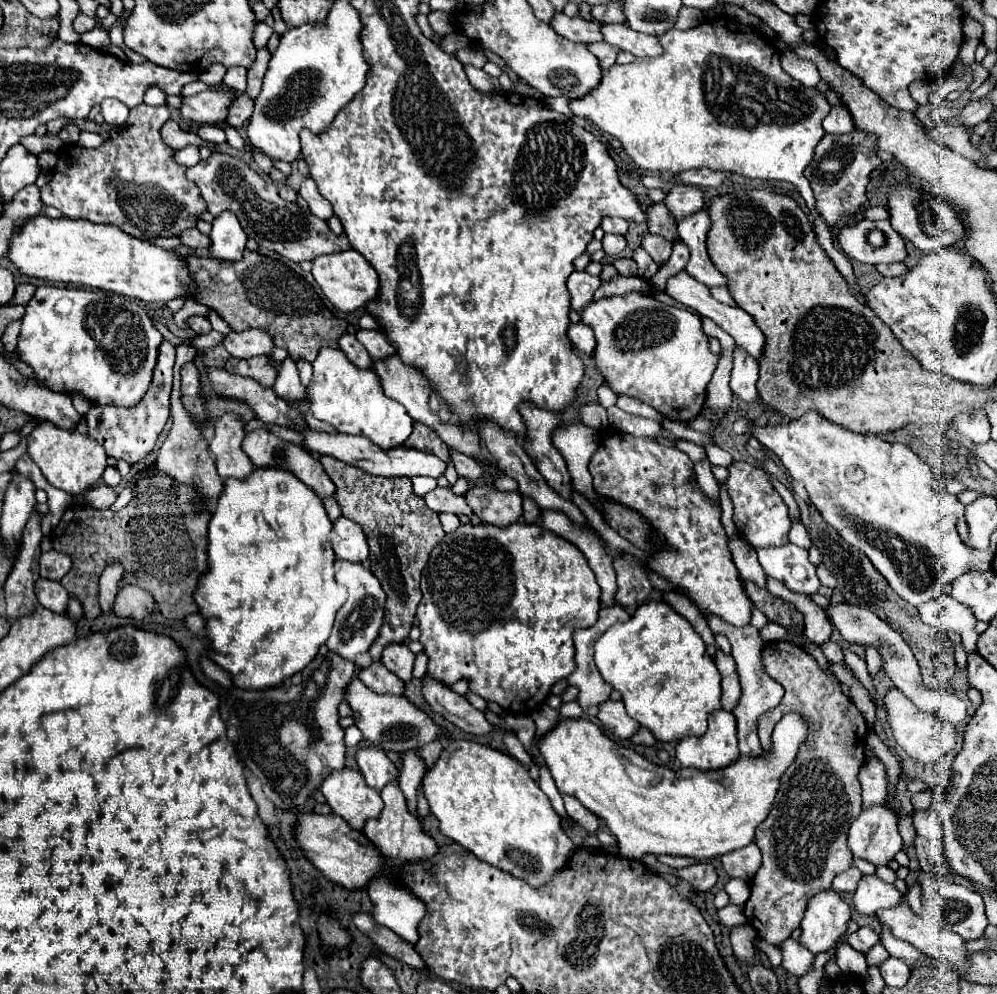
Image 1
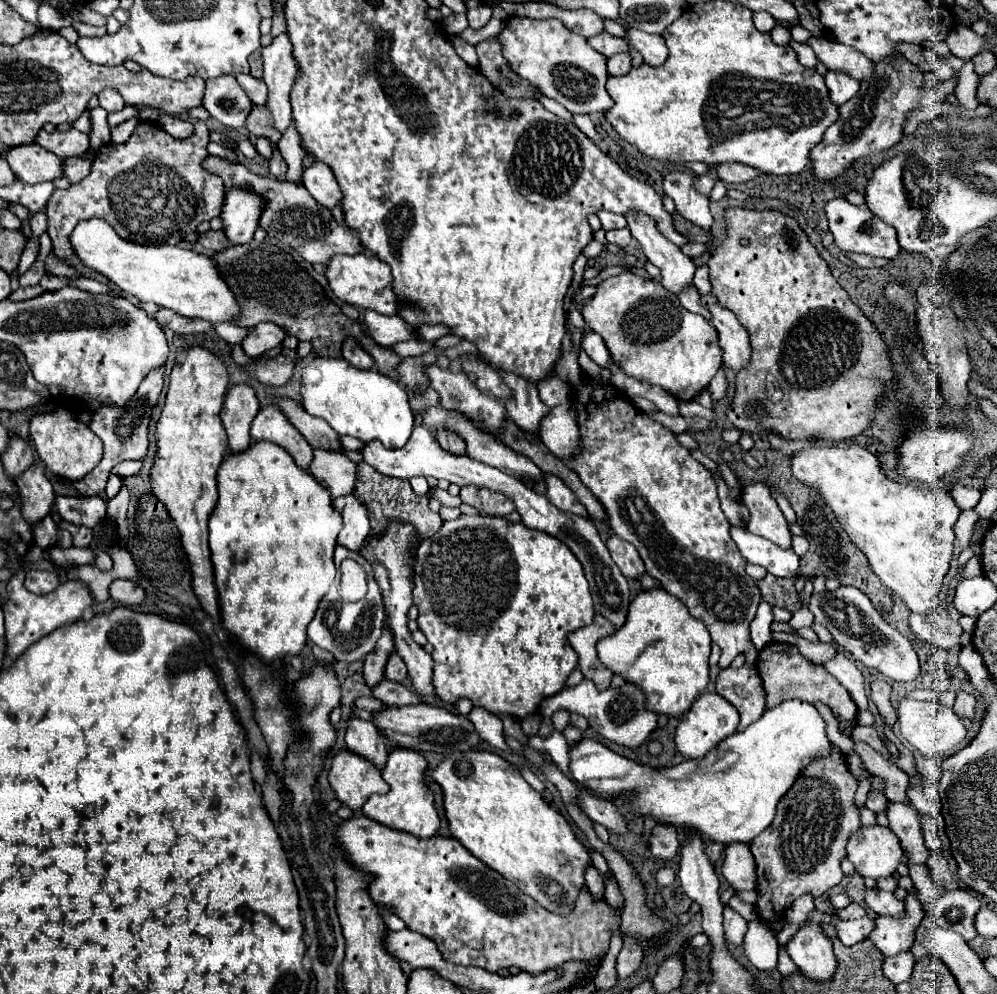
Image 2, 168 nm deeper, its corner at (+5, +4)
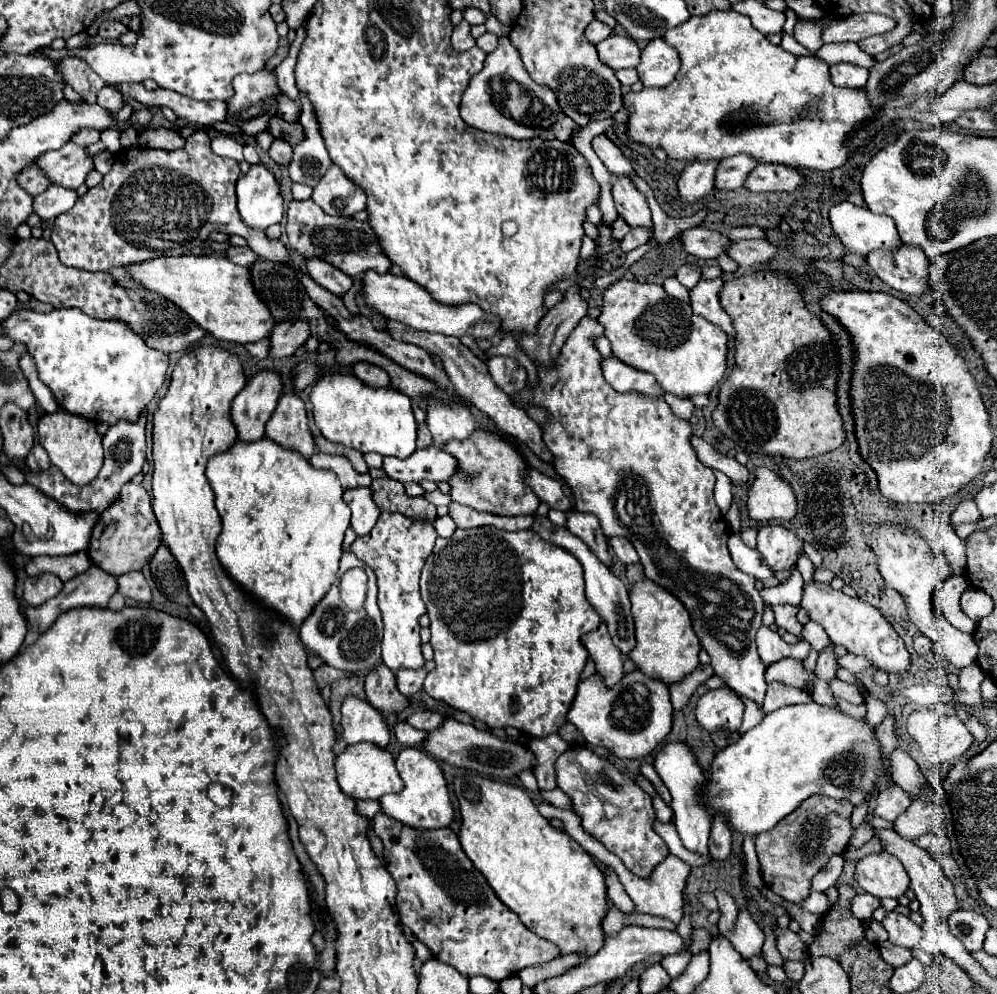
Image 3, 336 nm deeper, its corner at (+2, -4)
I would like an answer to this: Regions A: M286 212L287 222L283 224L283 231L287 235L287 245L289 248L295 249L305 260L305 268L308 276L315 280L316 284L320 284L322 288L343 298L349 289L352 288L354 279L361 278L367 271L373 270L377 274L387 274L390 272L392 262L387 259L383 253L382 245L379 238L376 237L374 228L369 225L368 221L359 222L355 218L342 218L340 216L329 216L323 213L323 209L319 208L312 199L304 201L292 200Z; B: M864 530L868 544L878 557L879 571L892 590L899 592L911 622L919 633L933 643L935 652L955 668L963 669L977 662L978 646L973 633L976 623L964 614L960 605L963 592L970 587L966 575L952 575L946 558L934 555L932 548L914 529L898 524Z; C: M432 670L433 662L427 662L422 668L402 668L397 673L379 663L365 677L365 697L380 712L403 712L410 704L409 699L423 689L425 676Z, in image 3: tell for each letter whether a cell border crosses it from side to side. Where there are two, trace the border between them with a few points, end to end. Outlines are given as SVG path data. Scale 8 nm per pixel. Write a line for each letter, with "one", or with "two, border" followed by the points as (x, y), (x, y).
A: two, border (306, 259), (310, 257), (324, 259), (334, 264), (353, 279)
B: two, border (952, 575), (949, 575), (934, 591), (932, 601), (936, 609), (954, 627), (972, 635)
C: two, border (396, 673), (396, 687), (408, 699)

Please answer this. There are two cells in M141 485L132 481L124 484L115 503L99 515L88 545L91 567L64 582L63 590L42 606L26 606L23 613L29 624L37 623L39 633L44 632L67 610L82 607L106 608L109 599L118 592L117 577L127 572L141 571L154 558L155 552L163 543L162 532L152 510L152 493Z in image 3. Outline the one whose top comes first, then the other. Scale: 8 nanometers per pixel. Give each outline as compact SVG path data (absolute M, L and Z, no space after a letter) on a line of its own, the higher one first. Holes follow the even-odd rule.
M132 481L124 484L115 503L99 515L90 536L88 556L92 563L115 577L141 571L163 543L161 528L152 510L152 493L141 485Z
M92 563L88 570L85 570L85 572L81 574L77 574L77 576L68 580L68 582L64 582L63 590L61 590L57 596L50 598L45 604L42 604L42 606L26 606L23 613L29 624L37 623L38 632L40 633L44 632L48 626L53 624L54 620L58 620L60 614L67 612L67 610L82 607L106 608L109 599L117 592L117 577L104 572L102 568Z

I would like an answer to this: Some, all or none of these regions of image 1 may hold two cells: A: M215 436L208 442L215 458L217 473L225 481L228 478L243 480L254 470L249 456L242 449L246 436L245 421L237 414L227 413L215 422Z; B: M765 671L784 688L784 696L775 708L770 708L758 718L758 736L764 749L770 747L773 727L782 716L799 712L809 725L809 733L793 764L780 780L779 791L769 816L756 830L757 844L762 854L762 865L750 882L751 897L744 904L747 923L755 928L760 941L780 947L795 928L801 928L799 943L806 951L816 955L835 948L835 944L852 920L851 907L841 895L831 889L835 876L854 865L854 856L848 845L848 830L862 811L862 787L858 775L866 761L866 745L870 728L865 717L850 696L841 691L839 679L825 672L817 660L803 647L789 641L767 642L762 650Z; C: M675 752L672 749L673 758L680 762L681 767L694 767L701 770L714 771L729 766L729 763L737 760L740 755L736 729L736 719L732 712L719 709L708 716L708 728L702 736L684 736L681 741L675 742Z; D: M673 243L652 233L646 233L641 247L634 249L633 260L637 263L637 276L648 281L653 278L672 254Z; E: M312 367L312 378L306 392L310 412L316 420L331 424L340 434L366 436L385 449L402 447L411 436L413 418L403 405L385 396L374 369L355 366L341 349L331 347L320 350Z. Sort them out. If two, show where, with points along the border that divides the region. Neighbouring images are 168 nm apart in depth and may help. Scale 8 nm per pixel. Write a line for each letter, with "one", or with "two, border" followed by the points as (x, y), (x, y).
A: one
B: two, border (830, 889), (819, 891), (807, 903), (799, 924), (800, 926)
C: one
D: two, border (641, 247), (651, 256), (660, 265)
E: one

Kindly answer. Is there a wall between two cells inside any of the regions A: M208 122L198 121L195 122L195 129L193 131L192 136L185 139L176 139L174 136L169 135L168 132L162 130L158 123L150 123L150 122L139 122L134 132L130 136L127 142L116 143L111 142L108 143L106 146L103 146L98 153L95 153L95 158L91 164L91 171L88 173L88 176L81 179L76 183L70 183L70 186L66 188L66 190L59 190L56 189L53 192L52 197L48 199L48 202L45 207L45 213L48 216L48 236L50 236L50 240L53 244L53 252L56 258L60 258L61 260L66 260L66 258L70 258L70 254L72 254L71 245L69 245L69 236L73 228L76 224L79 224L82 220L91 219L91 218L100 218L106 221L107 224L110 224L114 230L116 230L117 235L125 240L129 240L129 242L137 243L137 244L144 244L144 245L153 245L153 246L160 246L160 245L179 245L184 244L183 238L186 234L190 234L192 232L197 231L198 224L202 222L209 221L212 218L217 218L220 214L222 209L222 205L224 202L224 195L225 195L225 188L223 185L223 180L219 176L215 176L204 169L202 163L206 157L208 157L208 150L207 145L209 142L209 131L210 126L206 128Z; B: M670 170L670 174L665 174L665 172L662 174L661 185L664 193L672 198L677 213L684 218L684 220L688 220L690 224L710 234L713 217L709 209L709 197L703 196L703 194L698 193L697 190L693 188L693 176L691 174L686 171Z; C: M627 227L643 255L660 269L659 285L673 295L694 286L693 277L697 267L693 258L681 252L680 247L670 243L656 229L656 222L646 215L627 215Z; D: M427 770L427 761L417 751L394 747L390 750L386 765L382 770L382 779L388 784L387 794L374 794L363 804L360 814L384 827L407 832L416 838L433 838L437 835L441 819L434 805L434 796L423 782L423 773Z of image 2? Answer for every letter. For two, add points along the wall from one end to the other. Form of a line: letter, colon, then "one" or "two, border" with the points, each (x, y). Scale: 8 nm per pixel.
A: one
B: one
C: one
D: one

